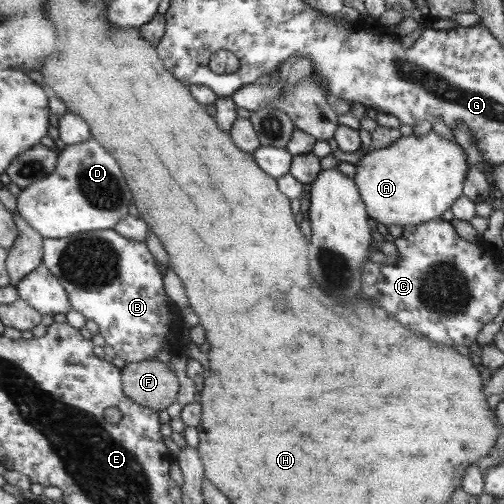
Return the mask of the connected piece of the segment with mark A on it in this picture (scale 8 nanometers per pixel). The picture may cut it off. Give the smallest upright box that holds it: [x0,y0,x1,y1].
[354,130,468,226]

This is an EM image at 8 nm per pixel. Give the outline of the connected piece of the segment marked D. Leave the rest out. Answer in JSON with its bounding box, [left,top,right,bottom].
[18,136,132,239]

